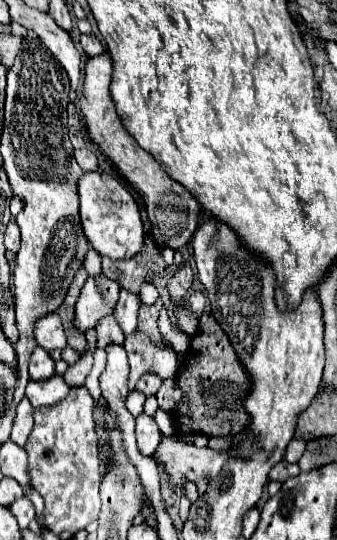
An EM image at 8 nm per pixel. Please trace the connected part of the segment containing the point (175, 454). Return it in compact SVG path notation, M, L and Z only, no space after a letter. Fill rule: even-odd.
M163 437L153 453L153 459L163 465L165 473L169 475L167 483L171 491L177 491L177 487L185 481L193 481L199 495L203 495L209 481L217 477L217 471L221 471L221 465L225 465L227 453L217 453L209 447L199 449L179 441L177 437ZM207 475L209 479L205 479Z

